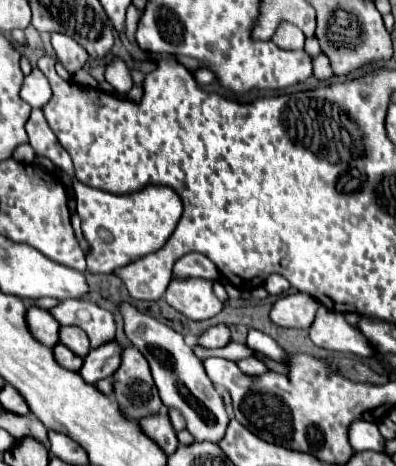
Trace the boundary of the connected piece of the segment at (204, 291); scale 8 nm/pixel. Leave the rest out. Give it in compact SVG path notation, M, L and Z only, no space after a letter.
M174 278L164 298L190 320L208 320L222 310L222 302L212 292L212 282L204 278Z

